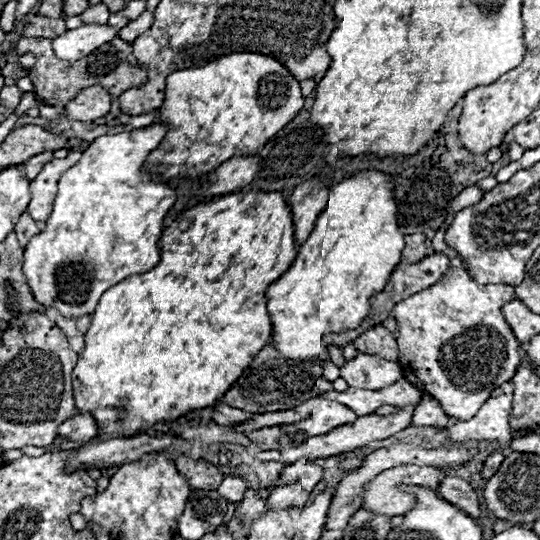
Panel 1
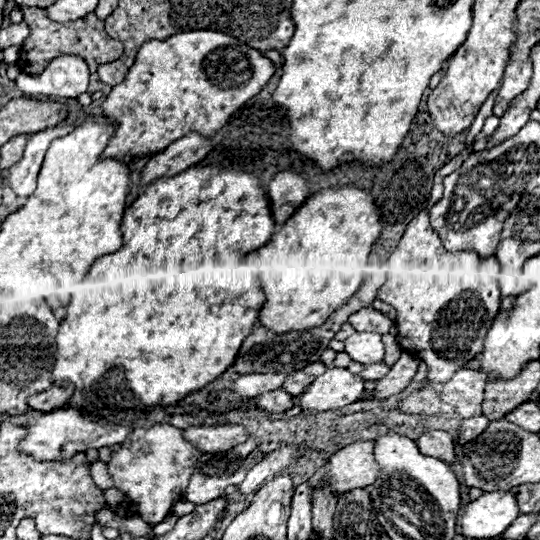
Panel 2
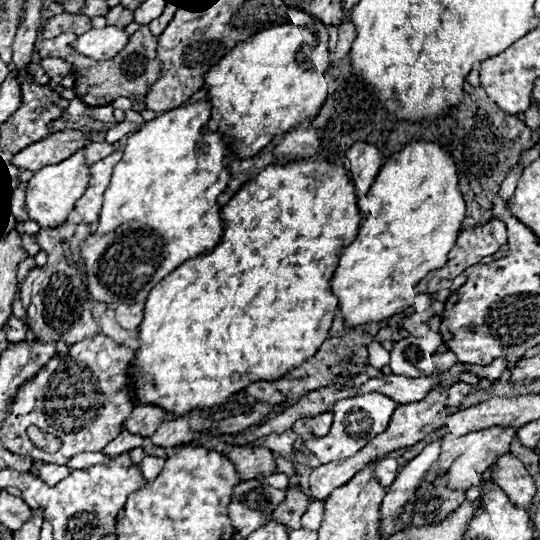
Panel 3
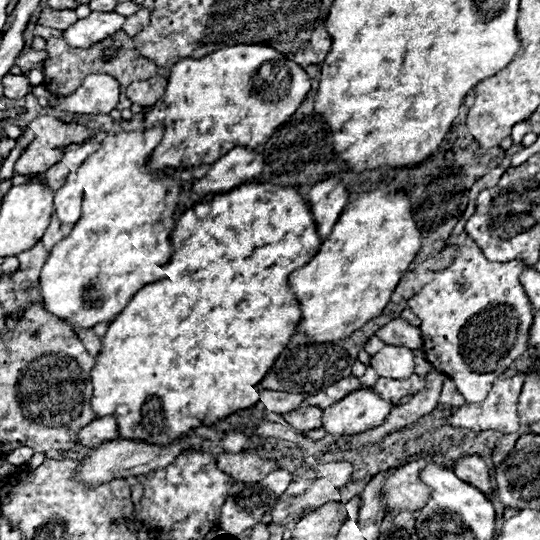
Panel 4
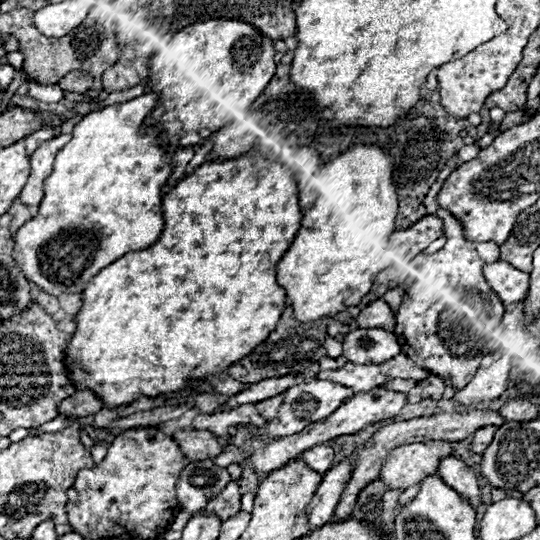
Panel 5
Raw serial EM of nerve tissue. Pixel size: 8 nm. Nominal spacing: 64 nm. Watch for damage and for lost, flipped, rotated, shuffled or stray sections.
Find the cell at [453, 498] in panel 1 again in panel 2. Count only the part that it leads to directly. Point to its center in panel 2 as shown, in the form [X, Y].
[437, 444]

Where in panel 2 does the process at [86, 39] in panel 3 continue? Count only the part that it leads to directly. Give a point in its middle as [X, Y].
[75, 5]

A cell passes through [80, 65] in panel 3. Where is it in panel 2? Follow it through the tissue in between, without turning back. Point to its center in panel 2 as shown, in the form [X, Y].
[87, 38]

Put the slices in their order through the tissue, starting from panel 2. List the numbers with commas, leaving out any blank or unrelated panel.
2, 4, 1, 5, 3

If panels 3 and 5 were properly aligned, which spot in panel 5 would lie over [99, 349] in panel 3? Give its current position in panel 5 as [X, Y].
[42, 330]

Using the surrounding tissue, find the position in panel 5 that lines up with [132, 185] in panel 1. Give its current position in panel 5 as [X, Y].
[122, 162]

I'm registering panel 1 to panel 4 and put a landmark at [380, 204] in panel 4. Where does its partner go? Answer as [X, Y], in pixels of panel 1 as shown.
[357, 200]

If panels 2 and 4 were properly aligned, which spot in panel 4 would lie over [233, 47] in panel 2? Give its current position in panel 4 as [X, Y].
[273, 62]

